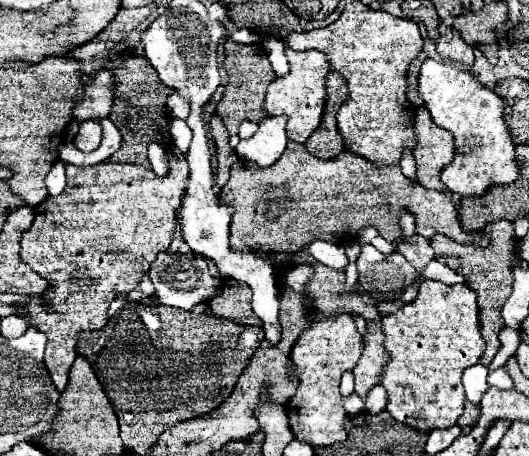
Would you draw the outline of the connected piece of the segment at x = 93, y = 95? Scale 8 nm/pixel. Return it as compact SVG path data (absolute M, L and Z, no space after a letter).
M97 70L83 80L83 98L75 102L75 120L99 120L107 118L113 102L113 74L109 70Z

